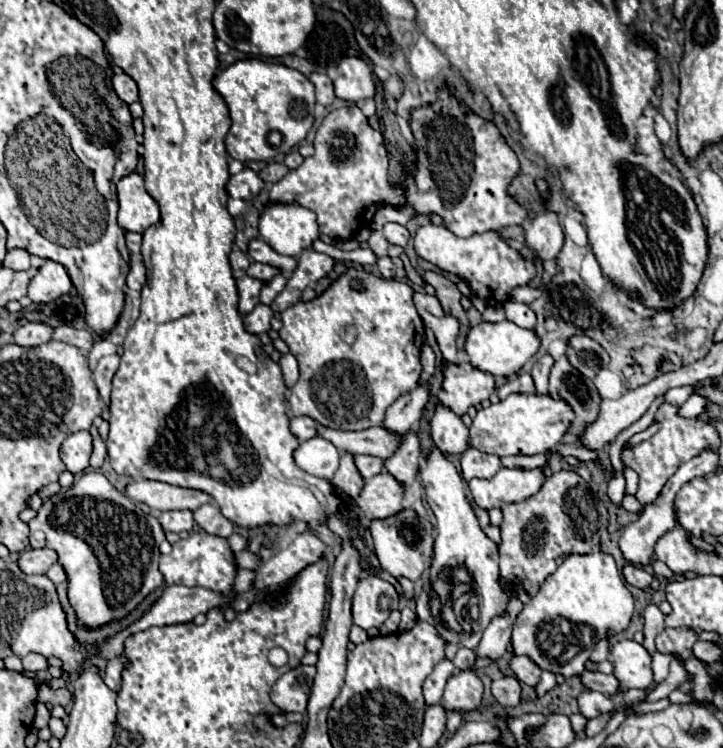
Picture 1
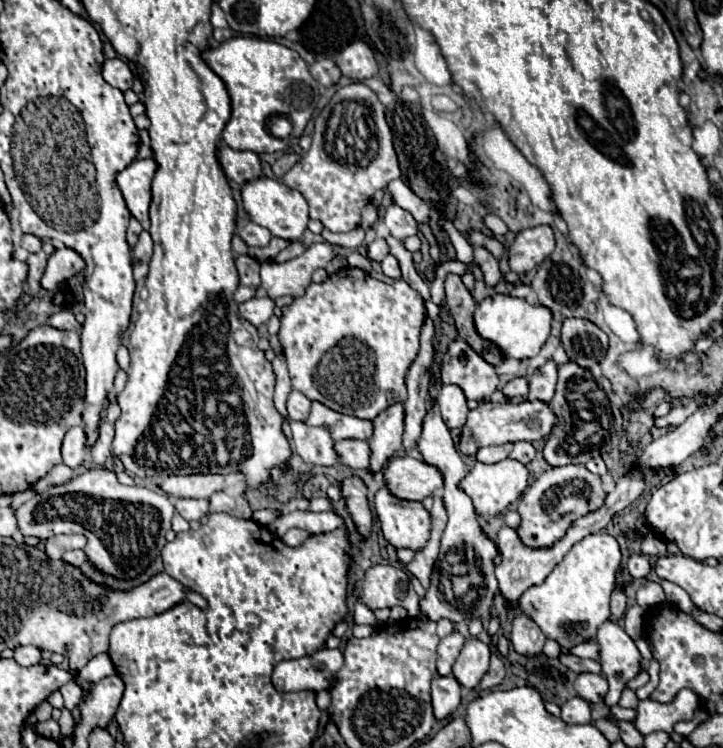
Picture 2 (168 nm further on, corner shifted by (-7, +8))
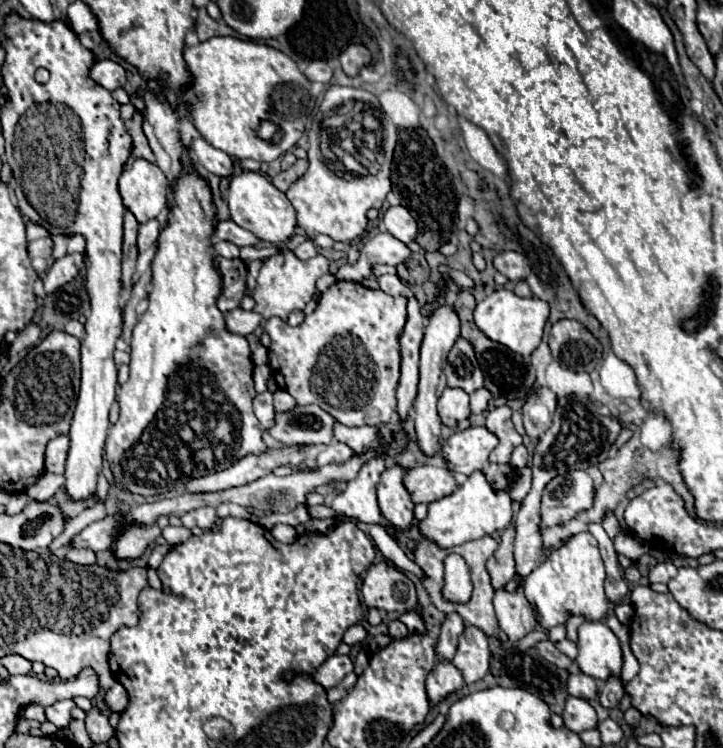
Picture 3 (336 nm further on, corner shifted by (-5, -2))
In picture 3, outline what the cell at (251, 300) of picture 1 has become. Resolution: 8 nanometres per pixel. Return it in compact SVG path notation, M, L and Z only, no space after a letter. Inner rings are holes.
M213 253L213 261L217 271L221 273L223 285L221 295L217 297L217 307L225 313L231 309L237 309L241 299L245 297L245 277L247 277L247 265L241 259L225 259L221 255Z

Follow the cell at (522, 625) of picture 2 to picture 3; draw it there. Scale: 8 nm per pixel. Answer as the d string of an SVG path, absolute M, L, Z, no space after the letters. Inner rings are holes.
M521 583L515 591L507 591L503 587L497 589L493 595L493 605L499 619L499 627L509 635L509 639L523 639L537 627L535 611L525 599Z

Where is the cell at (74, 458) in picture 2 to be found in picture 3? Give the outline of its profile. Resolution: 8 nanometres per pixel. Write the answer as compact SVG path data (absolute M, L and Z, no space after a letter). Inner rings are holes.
M59 435L59 437L51 439L45 449L45 473L63 475L67 451L69 451L69 437L67 435Z

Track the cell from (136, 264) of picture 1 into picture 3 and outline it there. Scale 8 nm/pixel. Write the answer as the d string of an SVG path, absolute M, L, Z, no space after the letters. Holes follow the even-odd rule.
M151 219L149 223L139 225L139 251L145 251L149 245L157 241L157 235L161 231L161 225L157 219Z

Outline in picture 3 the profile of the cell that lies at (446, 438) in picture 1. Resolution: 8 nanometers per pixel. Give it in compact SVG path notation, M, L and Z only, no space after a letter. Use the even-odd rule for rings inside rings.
M445 387L445 391L439 397L439 417L447 427L455 427L457 421L463 421L471 415L469 409L469 395L465 391L461 391L459 387L451 389Z

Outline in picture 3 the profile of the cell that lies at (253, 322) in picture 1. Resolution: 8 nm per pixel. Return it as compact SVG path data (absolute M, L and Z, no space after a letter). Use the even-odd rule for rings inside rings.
M233 309L225 313L225 327L227 331L235 333L235 335L249 335L255 331L255 327L263 321L261 315L257 315L255 311L243 311L243 309Z

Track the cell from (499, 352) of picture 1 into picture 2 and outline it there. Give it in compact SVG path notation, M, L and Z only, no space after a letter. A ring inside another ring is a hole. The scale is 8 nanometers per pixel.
M493 295L477 305L475 329L485 341L493 343L503 357L529 359L541 351L551 333L551 311L547 307L533 307L525 299Z

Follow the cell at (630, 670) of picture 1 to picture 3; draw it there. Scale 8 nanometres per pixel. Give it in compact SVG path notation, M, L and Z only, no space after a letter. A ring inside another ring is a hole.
M585 621L577 629L577 659L575 663L585 675L605 681L609 675L619 675L623 653L617 635L603 621Z

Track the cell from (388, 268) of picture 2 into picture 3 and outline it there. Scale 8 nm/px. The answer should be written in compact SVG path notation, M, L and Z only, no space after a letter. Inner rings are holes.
M381 275L377 281L379 281L381 291L385 291L387 295L403 295L403 297L413 295L411 289L397 275Z

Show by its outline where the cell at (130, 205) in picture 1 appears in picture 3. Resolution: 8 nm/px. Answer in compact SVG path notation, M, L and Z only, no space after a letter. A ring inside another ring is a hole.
M135 159L133 165L119 177L123 203L139 223L155 219L167 205L167 187L169 183L163 171L145 159Z

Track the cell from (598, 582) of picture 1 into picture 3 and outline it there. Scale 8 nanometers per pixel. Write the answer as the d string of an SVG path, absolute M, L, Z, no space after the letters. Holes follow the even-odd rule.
M589 531L571 535L559 549L549 553L525 579L525 597L537 611L537 621L543 629L565 623L571 615L583 615L589 621L599 621L607 615L607 597L603 591L605 567L599 555L595 537Z

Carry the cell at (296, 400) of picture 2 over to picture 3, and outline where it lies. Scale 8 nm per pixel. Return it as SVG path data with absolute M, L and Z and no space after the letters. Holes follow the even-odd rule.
M277 389L277 391L273 393L273 407L275 407L275 411L279 411L279 413L283 413L283 411L291 411L295 405L297 405L295 399L293 399L287 391Z

